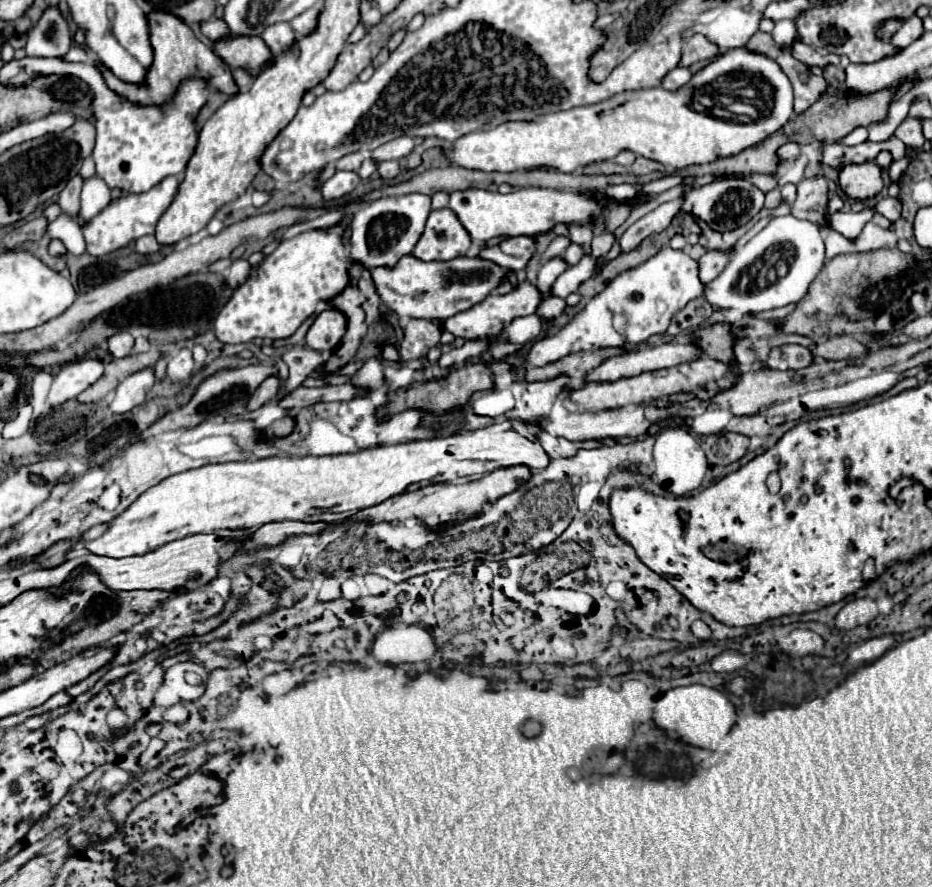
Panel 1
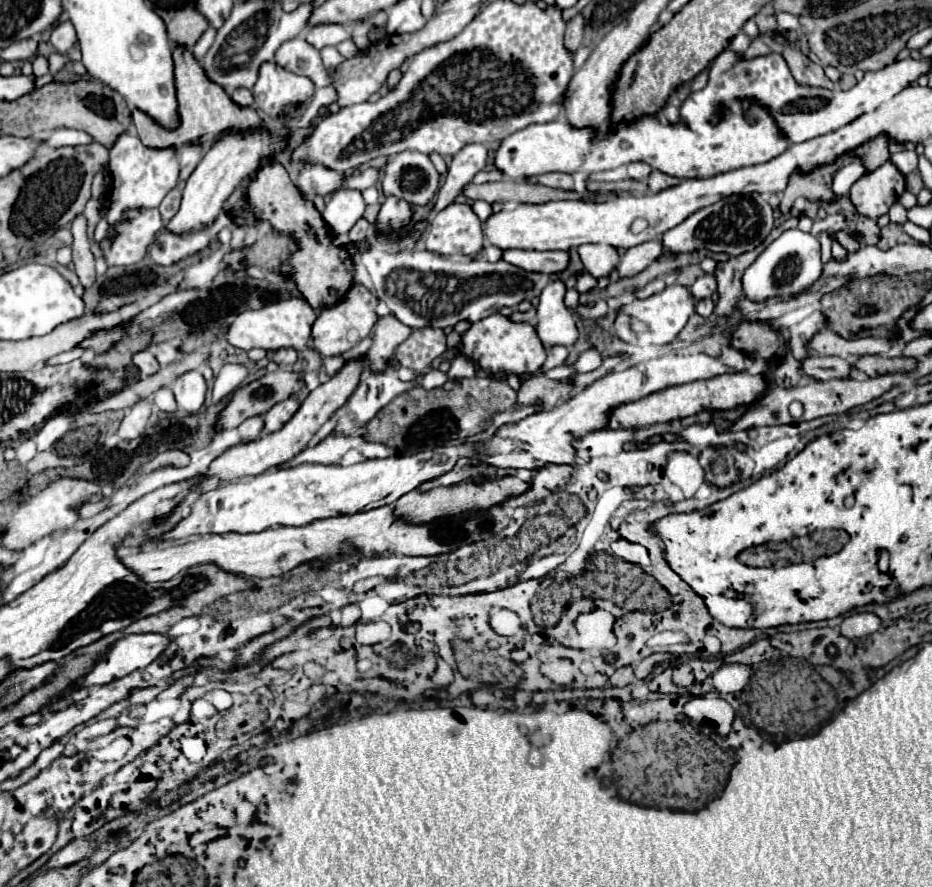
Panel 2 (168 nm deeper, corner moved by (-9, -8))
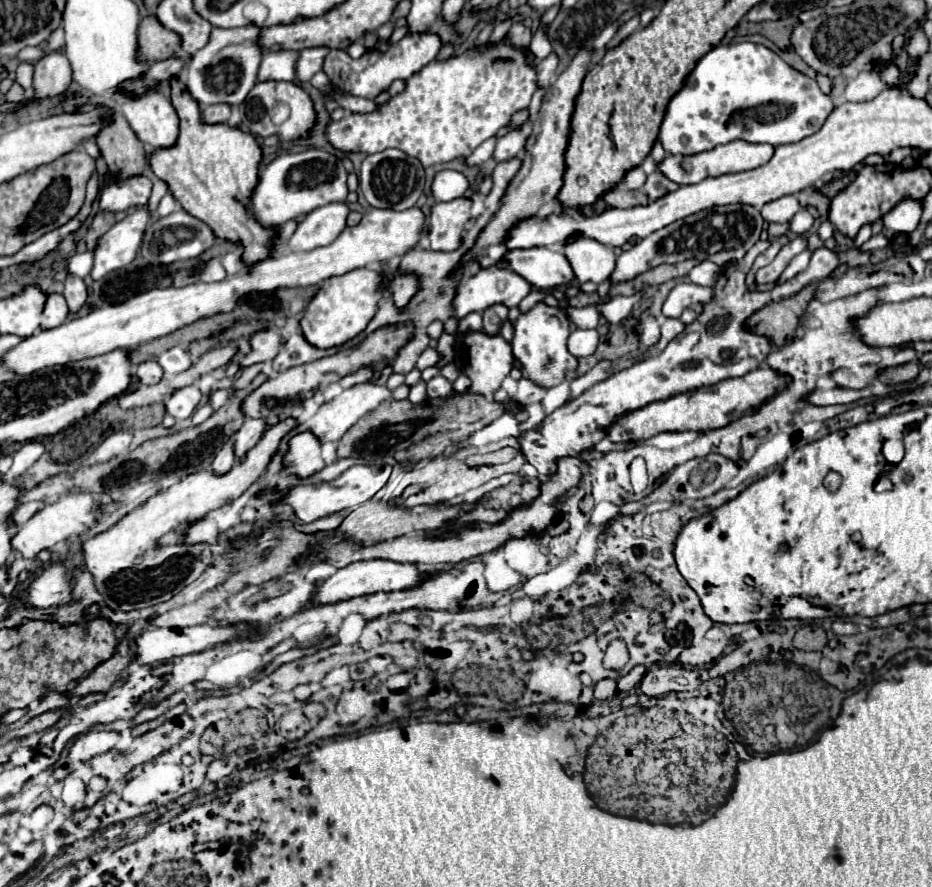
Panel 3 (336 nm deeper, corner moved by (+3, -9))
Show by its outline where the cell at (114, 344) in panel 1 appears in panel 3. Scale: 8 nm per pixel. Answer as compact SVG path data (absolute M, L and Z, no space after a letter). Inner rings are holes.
M148 360L148 362L144 362L144 364L140 364L138 366L138 370L136 370L136 376L140 378L140 382L142 384L146 384L146 386L150 386L150 384L156 384L156 382L160 382L162 380L162 368L154 362L154 360Z

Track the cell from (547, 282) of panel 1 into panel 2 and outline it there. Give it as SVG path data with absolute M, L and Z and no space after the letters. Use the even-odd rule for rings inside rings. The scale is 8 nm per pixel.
M560 279L550 281L540 293L536 331L544 347L552 345L572 347L578 339L574 313L564 305L564 293L566 287Z

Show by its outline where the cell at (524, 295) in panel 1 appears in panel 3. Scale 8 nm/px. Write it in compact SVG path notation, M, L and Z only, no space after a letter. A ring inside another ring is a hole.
M466 332L458 336L456 342L456 366L462 372L466 372L466 376L472 380L468 392L492 396L514 366L512 346L502 336L486 336L484 332Z

